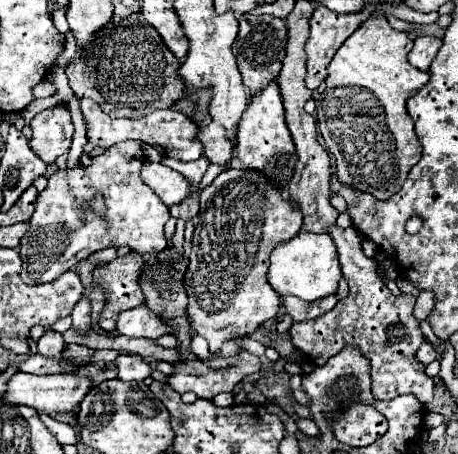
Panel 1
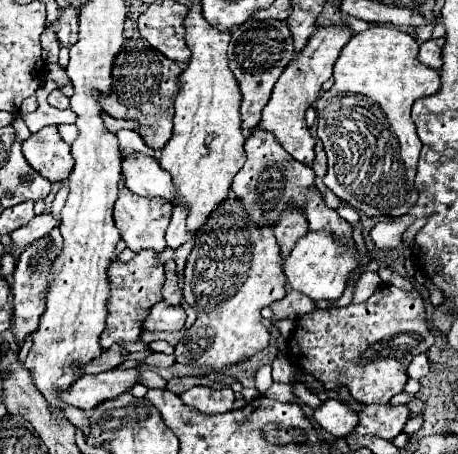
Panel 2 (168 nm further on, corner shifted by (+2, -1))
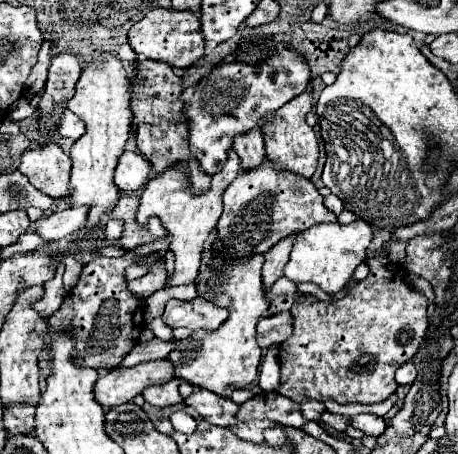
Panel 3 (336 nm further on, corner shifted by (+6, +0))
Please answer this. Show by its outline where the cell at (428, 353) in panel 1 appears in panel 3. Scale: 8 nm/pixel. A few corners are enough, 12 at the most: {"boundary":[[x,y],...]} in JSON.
{"boundary":[[411,361],[395,373],[397,385],[411,385],[417,371]]}

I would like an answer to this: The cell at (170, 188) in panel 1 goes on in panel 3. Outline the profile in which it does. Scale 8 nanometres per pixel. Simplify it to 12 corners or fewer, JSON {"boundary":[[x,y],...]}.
{"boundary":[[125,151],[115,169],[121,191],[137,191],[147,183],[149,161]]}

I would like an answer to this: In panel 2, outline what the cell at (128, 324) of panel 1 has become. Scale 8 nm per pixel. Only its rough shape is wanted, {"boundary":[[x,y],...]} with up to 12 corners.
{"boundary":[[157,302],[141,322],[143,332],[177,332],[185,310]]}

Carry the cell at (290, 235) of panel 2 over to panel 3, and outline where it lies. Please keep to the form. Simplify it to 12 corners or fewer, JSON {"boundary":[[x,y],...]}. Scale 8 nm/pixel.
{"boundary":[[287,237],[265,253],[263,287],[269,297],[283,277],[295,237]]}

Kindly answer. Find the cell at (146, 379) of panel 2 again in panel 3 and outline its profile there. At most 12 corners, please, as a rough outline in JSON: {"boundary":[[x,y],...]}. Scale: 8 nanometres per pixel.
{"boundary":[[179,379],[147,387],[143,399],[155,407],[181,405]]}

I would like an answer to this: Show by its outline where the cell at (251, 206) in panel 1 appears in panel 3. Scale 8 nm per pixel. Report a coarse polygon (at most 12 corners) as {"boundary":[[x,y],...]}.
{"boundary":[[207,249],[197,289],[227,293],[229,319],[169,355],[175,377],[217,395],[257,379],[263,255]]}

